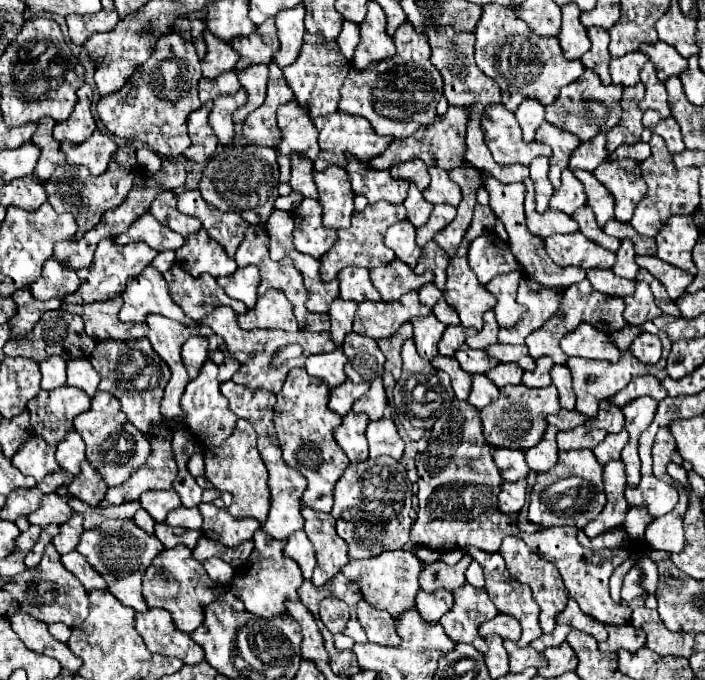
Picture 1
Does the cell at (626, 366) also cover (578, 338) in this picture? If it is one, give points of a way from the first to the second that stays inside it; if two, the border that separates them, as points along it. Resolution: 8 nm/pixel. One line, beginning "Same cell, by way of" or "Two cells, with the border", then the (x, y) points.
Two cells, with the border (568, 357), (577, 356), (587, 359), (591, 358), (594, 361), (617, 363), (621, 359), (621, 352), (613, 342), (609, 341), (607, 333)

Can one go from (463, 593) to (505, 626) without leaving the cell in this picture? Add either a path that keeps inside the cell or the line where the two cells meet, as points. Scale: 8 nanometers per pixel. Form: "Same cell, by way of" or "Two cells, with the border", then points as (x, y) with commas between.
Two cells, with the border (485, 638), (479, 635), (479, 627), (483, 623), (485, 623), (485, 621), (490, 621), (491, 619), (493, 619), (493, 617), (496, 617), (499, 614)

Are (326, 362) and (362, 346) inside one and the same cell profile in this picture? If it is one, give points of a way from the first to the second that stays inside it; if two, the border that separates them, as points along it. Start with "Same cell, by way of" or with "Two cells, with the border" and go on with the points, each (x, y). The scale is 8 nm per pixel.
Two cells, with the border (341, 346), (343, 353), (346, 355), (347, 358), (347, 362), (344, 366), (344, 372), (347, 376), (347, 380)

